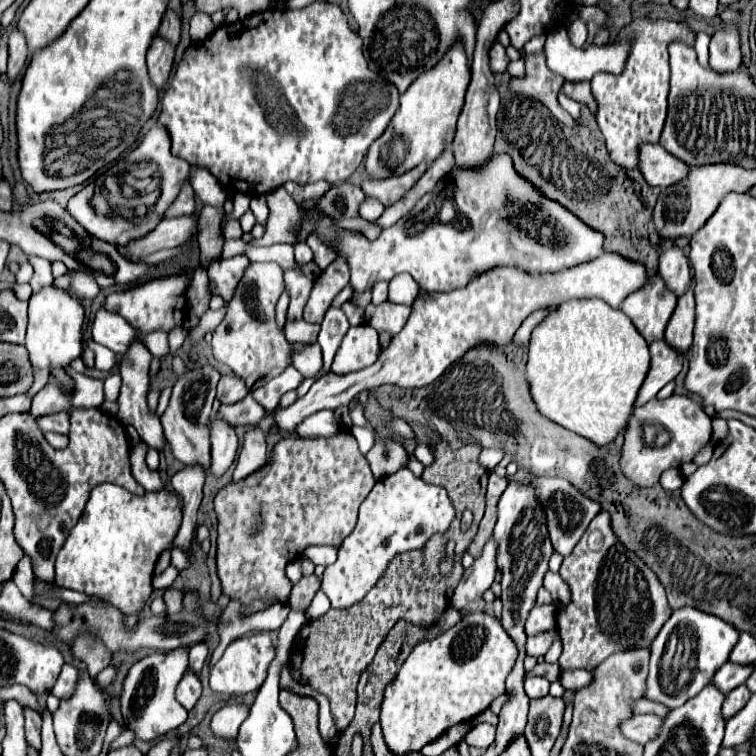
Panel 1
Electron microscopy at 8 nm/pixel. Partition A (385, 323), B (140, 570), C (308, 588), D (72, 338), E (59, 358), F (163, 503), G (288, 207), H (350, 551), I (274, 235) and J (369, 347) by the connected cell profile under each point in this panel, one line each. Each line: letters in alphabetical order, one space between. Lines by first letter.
A
B F
C
D E
G I
H
J

